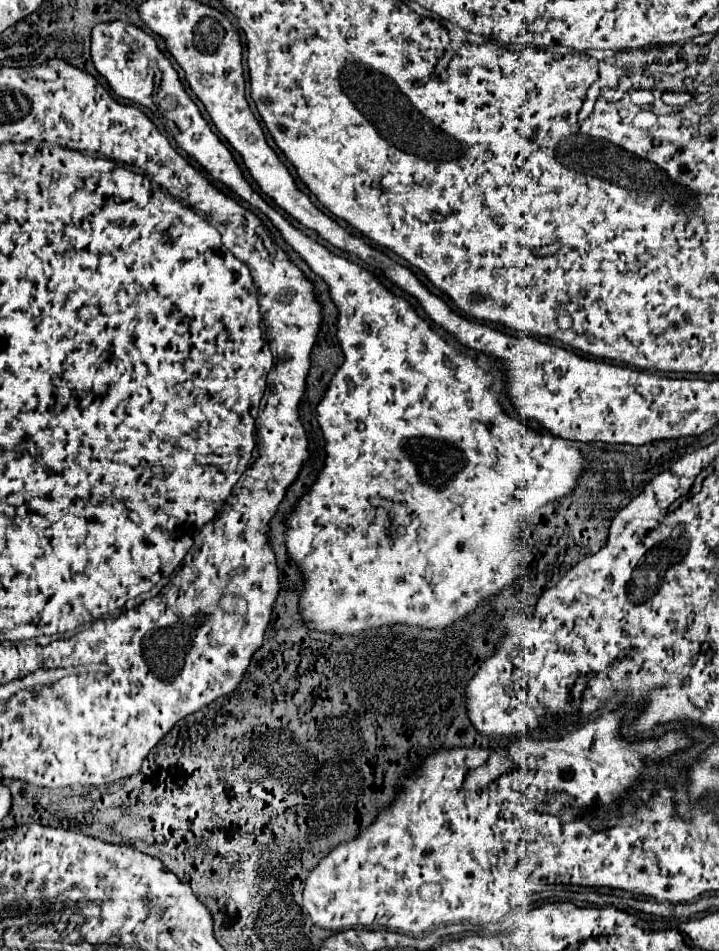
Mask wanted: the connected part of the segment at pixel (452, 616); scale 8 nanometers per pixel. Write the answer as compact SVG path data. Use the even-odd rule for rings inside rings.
M193 103L193 111L191 111L191 109L189 109L189 111L187 111L187 115L185 115L185 117L177 117L177 121L179 121L179 123L177 123L177 129L179 129L179 133L177 133L177 135L175 135L175 141L177 141L177 145L179 145L179 147L181 147L181 149L183 149L183 151L185 151L185 153L187 153L187 155L189 155L189 157L193 157L193 159L195 159L195 161L197 161L197 163L199 163L199 165L201 165L201 167L203 167L203 169L205 169L205 171L207 171L207 173L209 173L209 175L211 175L211 177L213 177L213 179L217 179L217 181L221 181L221 183L223 183L223 185L227 185L227 187L229 187L229 189L231 189L231 191L233 191L233 193L237 193L237 195L239 195L239 197L241 197L241 199L245 199L245 201L247 201L247 203L251 203L251 205L253 205L253 207L257 207L257 209L259 209L259 211L261 211L261 213L263 213L263 215L265 215L265 217L267 217L267 219L269 219L269 221L271 221L271 223L273 223L273 225L275 225L275 227L277 227L277 229L279 229L279 233L281 233L281 235L283 235L283 239L285 239L285 241L287 241L287 243L289 243L289 245L291 245L291 247L293 247L293 249L295 249L295 251L297 251L297 253L299 253L299 255L301 255L301 259L303 259L303 261L305 261L305 263L307 263L307 265L309 265L309 267L311 267L311 269L313 269L313 271L315 271L315 273L317 273L317 275L319 275L319 277L321 277L321 279L325 279L325 283L327 283L327 285L329 285L329 295L331 295L331 299L333 299L333 303L335 303L335 307L337 307L337 339L339 339L339 345L341 345L341 349L343 349L343 355L345 355L345 361L343 361L343 365L341 365L341 367L339 367L339 369L337 369L337 373L335 373L335 375L333 375L333 379L331 379L331 383L329 383L329 387L327 387L327 389L325 389L325 395L323 395L323 397L321 397L321 401L319 401L319 405L317 405L317 421L319 421L319 427L321 427L321 431L323 431L323 439L325 439L325 453L327 453L327 457L325 457L325 463L323 463L323 469L321 469L321 471L319 471L319 479L315 479L315 483L313 483L313 485L311 485L311 489L309 489L309 493L305 493L305 495L303 495L303 497L301 497L301 499L297 499L297 503L295 503L295 507L293 507L293 511L291 511L291 513L287 513L287 517L285 517L285 547L287 547L287 555L289 555L289 559L291 559L291 561L293 561L293 563L295 563L295 567L297 567L297 569L299 569L299 573L301 573L301 579L303 579L303 589L301 589L301 593L299 593L299 603L297 603L297 605L299 605L299 615L301 615L301 621L303 621L303 623L305 623L305 625L307 625L307 627L309 627L309 629L311 629L311 631L319 631L319 633L329 633L329 635L361 635L361 633L363 633L363 631L369 631L369 629L371 629L371 627L387 627L387 625L409 625L409 627L427 627L427 629L437 629L437 631L443 631L443 629L447 629L447 627L453 627L453 625L455 625L455 623L459 623L459 621L463 621L463 619L465 619L465 617L467 617L467 615L469 615L469 613L471 613L471 611L475 611L475 607L479 607L479 605L481 605L481 603L483 603L483 601L487 601L487 599L491 599L491 597L495 597L495 595L499 595L499 593L501 593L501 591L505 591L505 589L507 589L507 587L511 587L511 585L513 585L513 583L515 583L515 581L517 581L517 579L519 579L519 577L523 577L523 575L527 575L527 573L529 573L529 567L531 567L531 563L533 563L533 559L535 559L535 553L533 553L533 551L531 551L531 549L529 549L529 547L527 547L527 545L525 545L525 521L527 521L527 517L529 517L529 515L531 515L531 513L535 513L535 511L537 511L537 509L541 509L541 507L543 507L543 505L547 505L547 503L549 503L549 501L555 501L555 499L561 499L561 497L567 497L567 495L571 495L571 493L573 493L573 491L575 491L575 487L577 487L577 485L579 485L579 479L581 479L581 475L583 475L583 473L585 473L585 469L587 469L587 465L589 465L589 463L587 463L587 459L585 459L585 455L583 455L583 451L581 451L581 449L577 449L577 447L573 447L573 445L569 445L569 443L567 443L567 441L561 441L561 439L559 439L559 437L553 437L553 435L543 435L543 433L541 433L541 431L537 431L537 429L533 429L533 427L527 427L527 425L525 425L525 423L523 423L523 421L519 421L519 419L513 419L513 417L509 417L509 415L507 415L507 413L505 413L505 409L503 409L503 405L501 405L501 401L499 401L499 395L501 395L501 387L503 387L503 383L499 383L499 381L497 381L497 379L495 379L495 371L493 371L493 363L491 363L491 361L489 361L489 359L487 359L487 357L483 357L483 359L479 359L479 357L469 357L469 355L463 355L463 353L461 353L461 351L457 351L457 349L455 349L455 347L453 347L453 345L449 345L449 343L447 343L447 341L445 341L445 339L443 339L443 337L441 337L441 335L439 335L439 333L437 333L437 331L433 331L433 329L431 329L431 327L429 327L429 323L427 323L427 321L423 321L423 319L421 319L421 317L419 317L419 315L417 315L417 311L415 311L415 309L413 309L413 305L411 305L411 303L409 303L409 301L407 301L407 299L403 299L403 297L397 297L397 295L395 295L395 293L391 293L391 291L389 291L389 289L387 289L387 287L385 287L385 285L383 285L383 283L381 283L381 279L379 279L379 277L376 277L376 276L375 276L375 275L373 275L373 273L371 273L371 272L369 272L369 271L368 271L368 270L365 270L365 269L364 269L364 268L361 268L361 267L359 267L359 265L357 265L357 263L353 263L353 261L349 261L349 259L345 259L345 257L341 257L341 255L335 255L335 253L331 253L331 251L329 251L329 249L327 249L327 247L323 247L323 245L321 245L321 243L317 243L317 241L313 241L313 239L311 239L311 237L307 237L307 235L305 235L305 233L303 233L303 231L299 231L299 229L297 229L297 227L293 227L293 225L291 225L291 223L289 223L289 221L287 221L287 219L285 219L285 217L283 217L283 215L281 215L281 213L279 213L279 211L275 211L275 209L273 209L273 207L271 207L271 205L267 205L267 203L265 203L265 201L263 201L263 197L261 197L261 195L259 195L259 193L255 193L255 191L253 191L253 189L251 189L251 185L249 185L249 183L247 183L247 181L245 181L245 177L243 177L243 173L241 173L241 169L239 169L239 165L237 165L237 163L235 163L235 159L233 159L233 155L231 155L231 151L229 151L229 149L227 149L227 147L225 147L225 145L223 145L223 143L221 143L221 139L219 139L219 137L217 137L217 135L215 135L215 133L213 133L213 131L211 131L211 127L209 127L209 123L207 123L207 121L205 121L205 119L203 119L203 115L201 115L201 113L199 113L199 107L197 107L197 105L195 105L195 103ZM371 504L374 504L374 505L377 505L377 506L380 506L380 507L386 507L386 508L388 508L388 511L389 511L389 519L390 519L390 521L391 521L391 523L392 523L392 524L393 524L393 525L392 525L392 527L391 527L391 523L389 523L389 519L387 519L387 513L385 513L385 509L375 509L375 507L371 507Z

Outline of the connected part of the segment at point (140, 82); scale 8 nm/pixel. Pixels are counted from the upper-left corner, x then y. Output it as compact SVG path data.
M109 21L99 23L91 33L91 59L95 69L107 79L113 93L121 99L145 105L153 111L153 89L155 89L155 73L149 67L151 59L155 61L169 61L163 51L159 49L157 41L145 33L143 29L125 23L125 21Z

